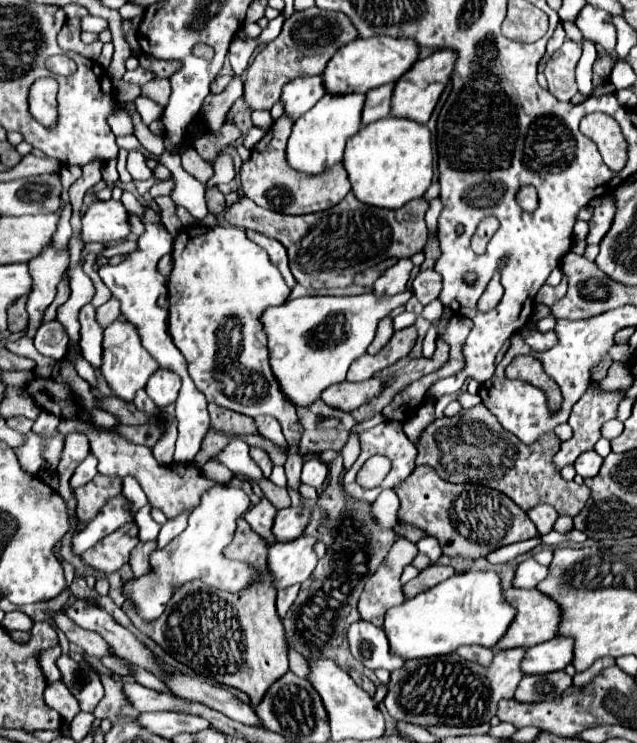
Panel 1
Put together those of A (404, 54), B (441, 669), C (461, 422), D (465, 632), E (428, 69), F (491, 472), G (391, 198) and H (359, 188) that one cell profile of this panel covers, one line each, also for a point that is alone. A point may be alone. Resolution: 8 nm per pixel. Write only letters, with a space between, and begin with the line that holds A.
A
B
C F
D
E
G H

